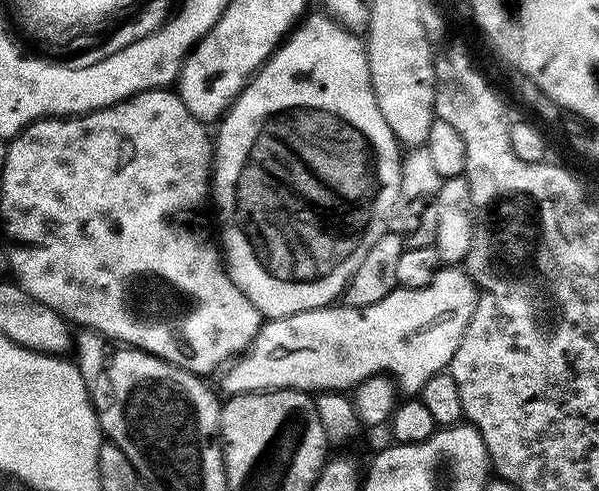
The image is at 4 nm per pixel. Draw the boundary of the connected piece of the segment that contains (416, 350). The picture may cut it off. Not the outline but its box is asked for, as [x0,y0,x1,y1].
[220,267,481,398]

